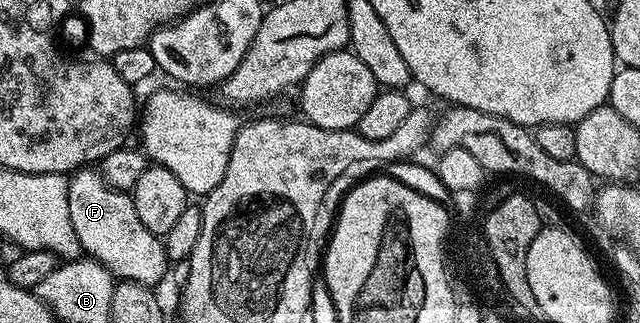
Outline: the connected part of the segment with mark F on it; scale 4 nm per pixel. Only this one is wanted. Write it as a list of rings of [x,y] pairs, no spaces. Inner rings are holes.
[[[97,169],[75,170],[69,175],[68,209],[83,255],[104,264],[115,279],[157,287],[168,267],[166,247],[159,235],[144,228],[133,197],[127,191],[112,188]]]

